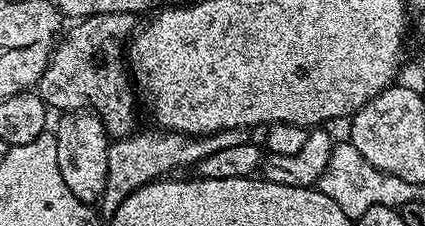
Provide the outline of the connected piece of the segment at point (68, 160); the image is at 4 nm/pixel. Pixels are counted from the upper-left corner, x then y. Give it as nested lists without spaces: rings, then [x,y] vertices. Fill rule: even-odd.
[[[89,110],[77,112],[63,111],[58,120],[58,128],[53,129],[56,138],[56,162],[60,166],[60,178],[64,178],[64,186],[80,198],[80,202],[91,206],[102,199],[102,191],[106,188],[108,178],[108,150],[111,141],[106,135],[102,119]]]

